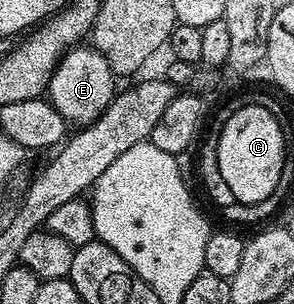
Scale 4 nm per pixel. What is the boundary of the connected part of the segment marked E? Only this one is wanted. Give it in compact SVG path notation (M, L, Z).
M78 46L70 48L57 61L55 70L50 74L47 99L55 106L55 110L59 110L59 114L63 114L67 122L73 123L74 120L74 125L84 126L98 120L103 110L107 110L107 106L119 91L119 85L116 83L118 84L118 81L111 66L100 50L92 46Z

